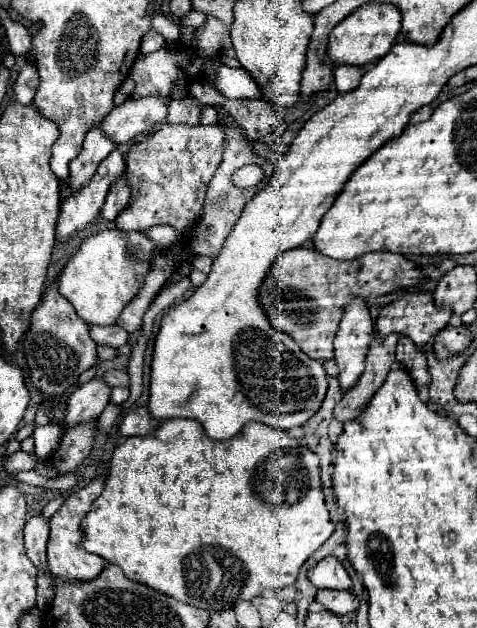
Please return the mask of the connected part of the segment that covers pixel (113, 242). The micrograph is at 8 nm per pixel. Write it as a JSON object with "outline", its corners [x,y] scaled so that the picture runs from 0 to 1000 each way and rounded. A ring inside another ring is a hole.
{"outline":[[[247,363],[214,366],[172,385],[164,401],[134,420],[117,439],[122,465],[155,487],[180,516],[239,516],[256,490],[289,468],[314,414],[331,395],[294,369],[260,369]]]}

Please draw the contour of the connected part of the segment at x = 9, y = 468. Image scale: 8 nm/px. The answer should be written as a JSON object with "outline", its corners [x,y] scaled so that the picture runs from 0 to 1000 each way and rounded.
{"outline":[[[42,717],[42,720],[34,720],[34,723],[13,729],[8,745],[13,745],[13,752],[38,752],[38,748],[71,745],[71,739],[75,739],[75,729],[67,723],[55,723],[55,720]]]}

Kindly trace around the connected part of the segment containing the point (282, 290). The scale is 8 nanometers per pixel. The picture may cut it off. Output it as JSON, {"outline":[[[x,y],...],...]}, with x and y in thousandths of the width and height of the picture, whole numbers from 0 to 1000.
{"outline":[[[612,395],[579,411],[545,459],[545,481],[583,529],[612,535],[637,564],[658,573],[700,567],[696,541],[709,525],[717,490],[734,475],[797,471],[885,446],[881,427],[843,404],[776,401],[742,414],[700,414],[658,395]]]}

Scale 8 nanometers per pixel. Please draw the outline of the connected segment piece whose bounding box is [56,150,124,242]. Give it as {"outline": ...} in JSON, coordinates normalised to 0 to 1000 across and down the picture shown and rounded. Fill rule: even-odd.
{"outline":[[[235,239],[205,264],[201,277],[180,296],[151,306],[126,328],[126,344],[117,357],[117,385],[143,385],[159,369],[180,366],[210,341],[222,306],[239,283],[256,277],[260,248],[252,239]]]}

